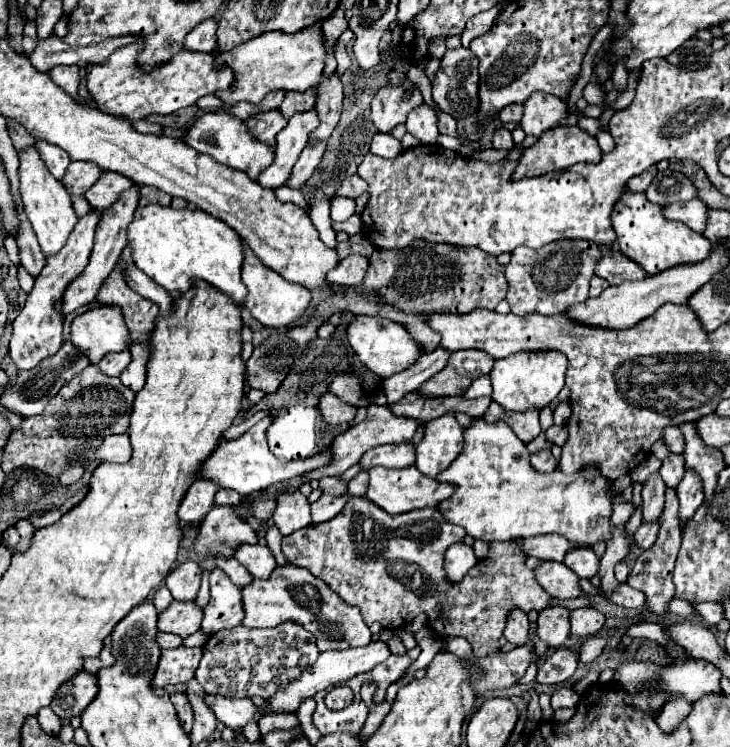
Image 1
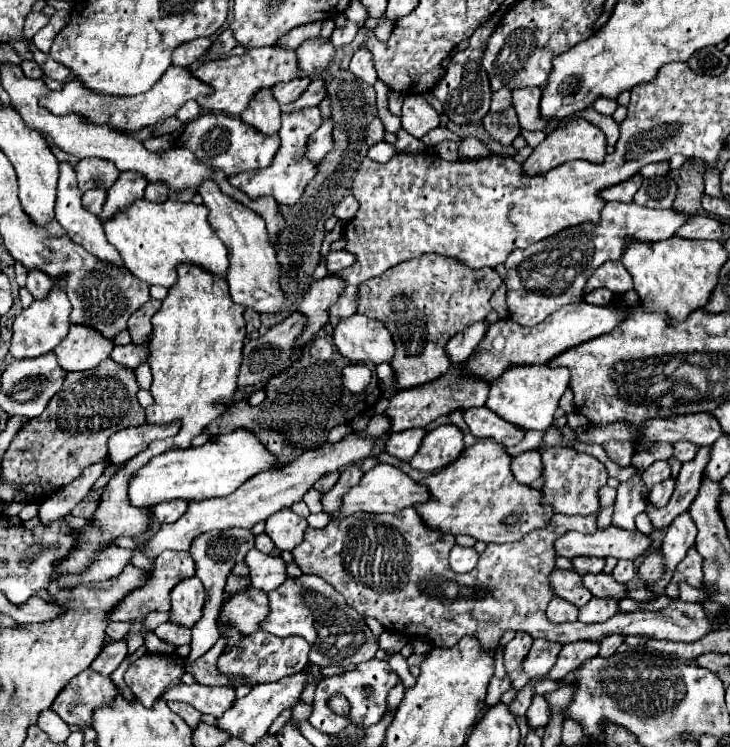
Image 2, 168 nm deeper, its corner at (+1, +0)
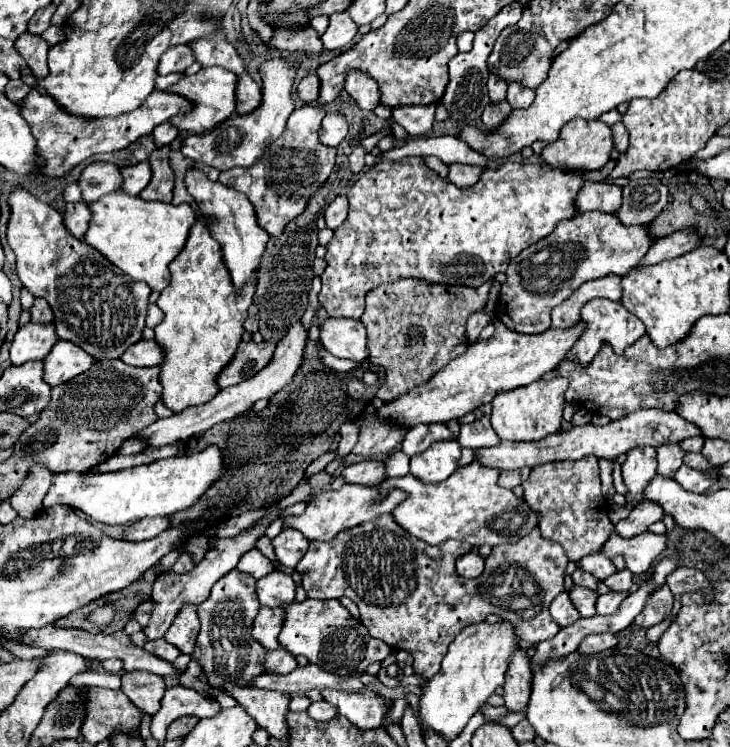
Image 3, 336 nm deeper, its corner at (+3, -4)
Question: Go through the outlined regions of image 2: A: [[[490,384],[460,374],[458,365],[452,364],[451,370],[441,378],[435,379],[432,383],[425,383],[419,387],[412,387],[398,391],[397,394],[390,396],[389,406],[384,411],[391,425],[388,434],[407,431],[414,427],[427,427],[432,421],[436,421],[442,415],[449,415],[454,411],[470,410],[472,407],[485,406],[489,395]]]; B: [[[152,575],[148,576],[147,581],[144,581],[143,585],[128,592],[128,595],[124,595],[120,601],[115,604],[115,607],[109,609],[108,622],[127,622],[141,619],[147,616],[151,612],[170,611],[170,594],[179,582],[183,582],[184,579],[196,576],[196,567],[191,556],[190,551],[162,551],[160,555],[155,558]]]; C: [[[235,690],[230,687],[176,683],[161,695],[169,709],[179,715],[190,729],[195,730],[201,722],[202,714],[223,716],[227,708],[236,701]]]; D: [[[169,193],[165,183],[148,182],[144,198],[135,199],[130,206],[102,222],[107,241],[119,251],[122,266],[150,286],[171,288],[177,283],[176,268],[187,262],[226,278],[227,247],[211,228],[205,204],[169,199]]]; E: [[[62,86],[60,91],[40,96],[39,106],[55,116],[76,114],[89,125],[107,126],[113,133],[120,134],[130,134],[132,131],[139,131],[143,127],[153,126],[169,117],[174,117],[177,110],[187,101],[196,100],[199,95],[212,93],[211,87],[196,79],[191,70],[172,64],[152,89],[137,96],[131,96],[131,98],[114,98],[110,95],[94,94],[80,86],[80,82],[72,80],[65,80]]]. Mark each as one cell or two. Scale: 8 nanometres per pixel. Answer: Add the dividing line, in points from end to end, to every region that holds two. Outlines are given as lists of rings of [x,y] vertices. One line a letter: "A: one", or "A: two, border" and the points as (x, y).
A: one
B: one
C: two, border (167, 702), (186, 702), (201, 714)
D: two, border (167, 197), (162, 202), (143, 198)
E: one

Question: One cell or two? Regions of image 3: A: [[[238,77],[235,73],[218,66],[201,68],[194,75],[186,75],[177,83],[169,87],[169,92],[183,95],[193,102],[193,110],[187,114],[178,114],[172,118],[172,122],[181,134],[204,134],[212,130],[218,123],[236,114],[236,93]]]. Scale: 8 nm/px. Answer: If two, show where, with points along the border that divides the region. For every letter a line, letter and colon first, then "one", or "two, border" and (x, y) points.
A: one

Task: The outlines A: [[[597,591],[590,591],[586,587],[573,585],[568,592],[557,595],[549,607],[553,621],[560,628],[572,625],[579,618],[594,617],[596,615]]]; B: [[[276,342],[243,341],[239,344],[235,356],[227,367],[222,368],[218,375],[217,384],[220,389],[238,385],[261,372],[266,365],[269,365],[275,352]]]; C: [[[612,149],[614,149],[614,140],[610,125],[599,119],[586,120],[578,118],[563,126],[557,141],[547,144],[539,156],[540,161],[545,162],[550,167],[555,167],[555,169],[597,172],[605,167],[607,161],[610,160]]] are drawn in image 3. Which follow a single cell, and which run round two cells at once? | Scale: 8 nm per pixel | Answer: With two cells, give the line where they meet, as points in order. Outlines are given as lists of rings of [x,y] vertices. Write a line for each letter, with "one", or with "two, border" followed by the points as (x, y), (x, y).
A: two, border (568, 592), (568, 599), (581, 617)
B: one
C: one

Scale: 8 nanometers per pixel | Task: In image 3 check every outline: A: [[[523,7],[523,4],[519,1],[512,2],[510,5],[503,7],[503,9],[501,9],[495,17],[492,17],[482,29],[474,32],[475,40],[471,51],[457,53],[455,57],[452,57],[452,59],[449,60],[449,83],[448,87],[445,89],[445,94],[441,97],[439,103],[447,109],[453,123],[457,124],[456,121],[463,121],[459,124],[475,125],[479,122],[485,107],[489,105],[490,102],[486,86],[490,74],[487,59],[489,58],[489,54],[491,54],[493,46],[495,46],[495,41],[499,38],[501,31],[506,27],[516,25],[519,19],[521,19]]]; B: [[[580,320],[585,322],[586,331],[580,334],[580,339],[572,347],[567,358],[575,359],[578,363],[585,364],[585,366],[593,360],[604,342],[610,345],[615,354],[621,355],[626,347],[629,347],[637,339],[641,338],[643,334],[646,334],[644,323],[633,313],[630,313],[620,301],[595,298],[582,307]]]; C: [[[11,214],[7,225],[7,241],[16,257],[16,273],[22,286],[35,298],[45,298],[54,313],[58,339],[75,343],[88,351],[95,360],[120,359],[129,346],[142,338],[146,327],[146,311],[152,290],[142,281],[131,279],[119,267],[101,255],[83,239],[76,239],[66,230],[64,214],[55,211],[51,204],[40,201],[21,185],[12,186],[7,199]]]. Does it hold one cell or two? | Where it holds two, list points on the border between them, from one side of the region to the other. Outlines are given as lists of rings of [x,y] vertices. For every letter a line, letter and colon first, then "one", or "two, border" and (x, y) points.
A: one
B: one
C: one

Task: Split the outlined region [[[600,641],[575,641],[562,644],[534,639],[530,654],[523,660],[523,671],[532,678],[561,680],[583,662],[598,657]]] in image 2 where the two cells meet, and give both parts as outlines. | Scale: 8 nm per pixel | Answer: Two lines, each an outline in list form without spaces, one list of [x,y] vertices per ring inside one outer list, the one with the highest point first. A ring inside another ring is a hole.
[[[541,638],[534,639],[530,654],[527,654],[527,658],[523,660],[523,671],[532,678],[546,677],[554,667],[561,648],[563,648],[562,643]]]
[[[575,641],[563,644],[557,661],[546,678],[561,680],[574,669],[578,669],[587,659],[598,657],[599,651],[600,641]]]

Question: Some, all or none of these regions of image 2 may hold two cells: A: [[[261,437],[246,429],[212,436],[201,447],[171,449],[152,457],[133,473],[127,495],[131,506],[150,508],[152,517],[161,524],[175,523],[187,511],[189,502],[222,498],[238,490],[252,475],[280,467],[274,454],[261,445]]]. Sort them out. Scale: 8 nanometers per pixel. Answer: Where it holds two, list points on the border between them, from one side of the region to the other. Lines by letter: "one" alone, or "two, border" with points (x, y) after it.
A: two, border (188, 502), (183, 498), (177, 498), (174, 501), (159, 502), (150, 508)

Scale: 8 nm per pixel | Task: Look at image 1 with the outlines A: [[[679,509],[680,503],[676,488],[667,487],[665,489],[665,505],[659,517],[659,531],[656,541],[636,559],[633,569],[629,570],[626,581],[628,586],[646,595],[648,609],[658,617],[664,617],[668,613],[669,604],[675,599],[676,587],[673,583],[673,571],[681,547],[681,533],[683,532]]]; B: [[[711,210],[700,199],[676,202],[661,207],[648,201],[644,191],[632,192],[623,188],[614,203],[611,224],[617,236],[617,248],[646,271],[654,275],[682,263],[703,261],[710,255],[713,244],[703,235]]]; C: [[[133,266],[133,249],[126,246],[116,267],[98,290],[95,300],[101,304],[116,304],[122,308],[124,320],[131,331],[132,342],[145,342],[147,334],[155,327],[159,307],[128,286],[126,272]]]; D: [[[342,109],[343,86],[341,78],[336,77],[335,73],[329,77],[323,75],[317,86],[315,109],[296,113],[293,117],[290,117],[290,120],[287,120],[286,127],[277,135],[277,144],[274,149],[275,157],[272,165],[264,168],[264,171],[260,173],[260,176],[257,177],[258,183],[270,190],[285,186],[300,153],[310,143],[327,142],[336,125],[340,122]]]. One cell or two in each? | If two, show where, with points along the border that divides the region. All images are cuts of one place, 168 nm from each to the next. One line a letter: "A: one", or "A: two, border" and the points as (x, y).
A: one
B: two, border (663, 207), (662, 212), (668, 218), (684, 222), (702, 234)
C: one
D: two, border (315, 109), (319, 122), (308, 136), (310, 142)

